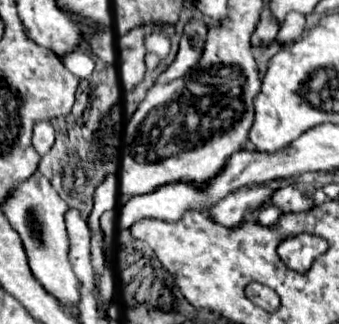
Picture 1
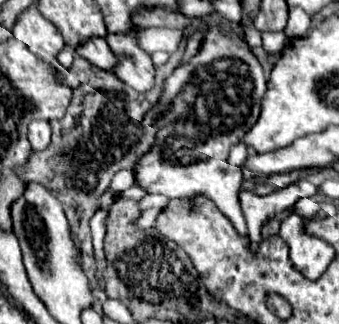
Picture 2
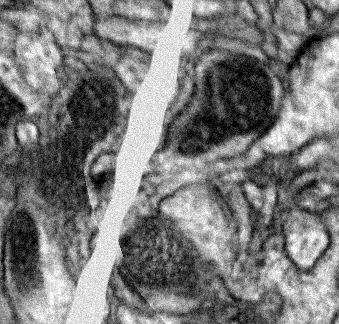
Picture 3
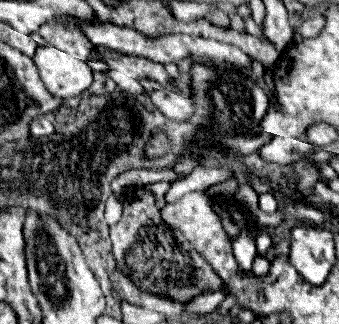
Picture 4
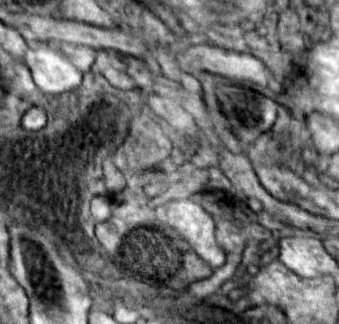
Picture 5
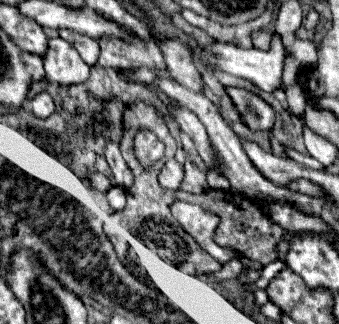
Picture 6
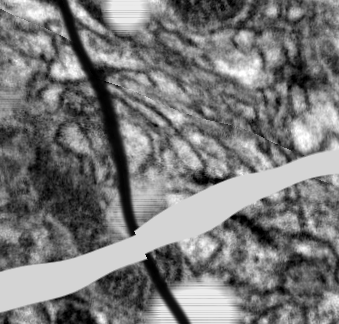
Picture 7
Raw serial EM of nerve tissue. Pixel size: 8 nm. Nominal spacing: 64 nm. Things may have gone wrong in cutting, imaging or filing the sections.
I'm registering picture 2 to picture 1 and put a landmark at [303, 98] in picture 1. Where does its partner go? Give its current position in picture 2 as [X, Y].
[307, 96]

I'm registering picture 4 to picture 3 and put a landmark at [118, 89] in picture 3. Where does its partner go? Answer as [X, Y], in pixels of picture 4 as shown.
[147, 105]

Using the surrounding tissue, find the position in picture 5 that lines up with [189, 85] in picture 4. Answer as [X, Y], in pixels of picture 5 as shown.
[199, 91]

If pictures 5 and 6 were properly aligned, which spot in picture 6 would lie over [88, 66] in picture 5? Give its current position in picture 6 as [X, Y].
[96, 56]

